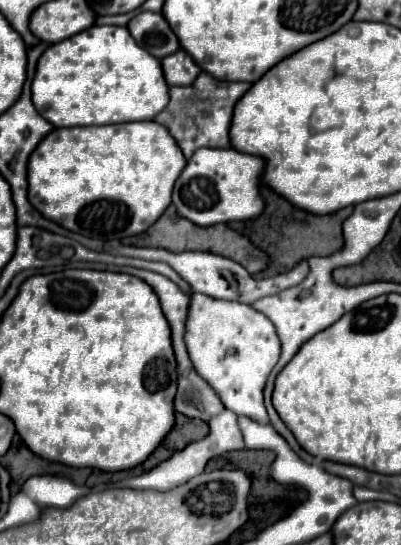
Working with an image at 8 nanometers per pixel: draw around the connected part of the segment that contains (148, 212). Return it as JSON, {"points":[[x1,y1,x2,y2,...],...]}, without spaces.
{"points":[[156,121,54,129,30,155,28,199,46,219,74,233,104,241,124,239,148,231,160,219,172,203,172,189,184,167,186,159,176,139]]}

